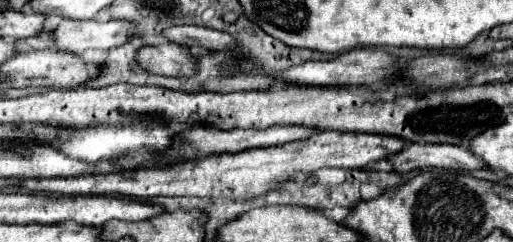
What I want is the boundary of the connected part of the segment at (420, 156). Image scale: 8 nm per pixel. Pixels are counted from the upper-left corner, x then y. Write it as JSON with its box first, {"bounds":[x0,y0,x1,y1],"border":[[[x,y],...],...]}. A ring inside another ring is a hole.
{"bounds":[387,143,485,173],"border":[[[411,143],[387,159],[391,163],[391,171],[409,173],[421,169],[455,169],[455,171],[473,171],[485,169],[485,163],[479,161],[469,149],[457,145],[433,145],[433,143]]]}

